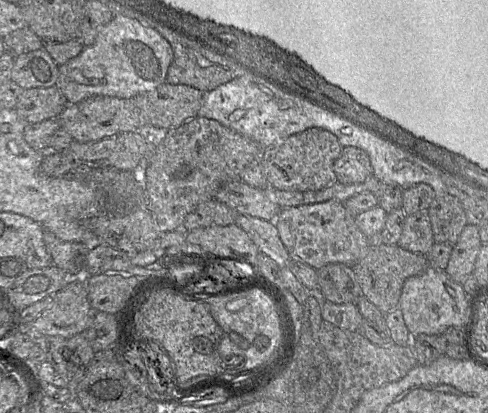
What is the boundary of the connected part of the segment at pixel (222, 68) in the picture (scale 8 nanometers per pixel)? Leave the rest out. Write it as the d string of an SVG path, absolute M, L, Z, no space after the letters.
M135 14L135 20L156 30L170 43L174 52L174 60L165 81L168 84L186 85L200 91L210 92L231 82L249 82L254 78L254 75L250 71L239 64L221 57L208 49L202 48L145 17Z

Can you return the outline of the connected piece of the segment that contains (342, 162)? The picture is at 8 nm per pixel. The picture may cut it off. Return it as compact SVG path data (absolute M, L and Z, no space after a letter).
M345 147L335 164L337 182L360 185L374 178L370 157L363 150Z

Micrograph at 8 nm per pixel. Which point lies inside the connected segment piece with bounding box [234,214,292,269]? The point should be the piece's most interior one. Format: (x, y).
(264, 234)

